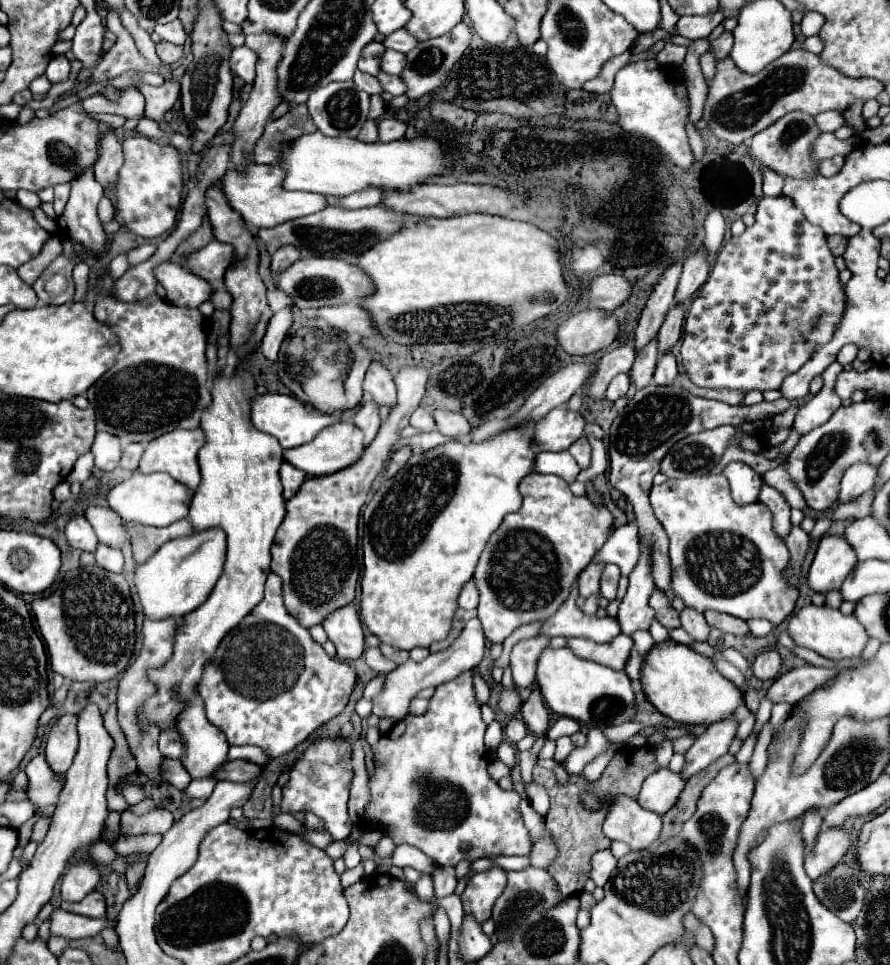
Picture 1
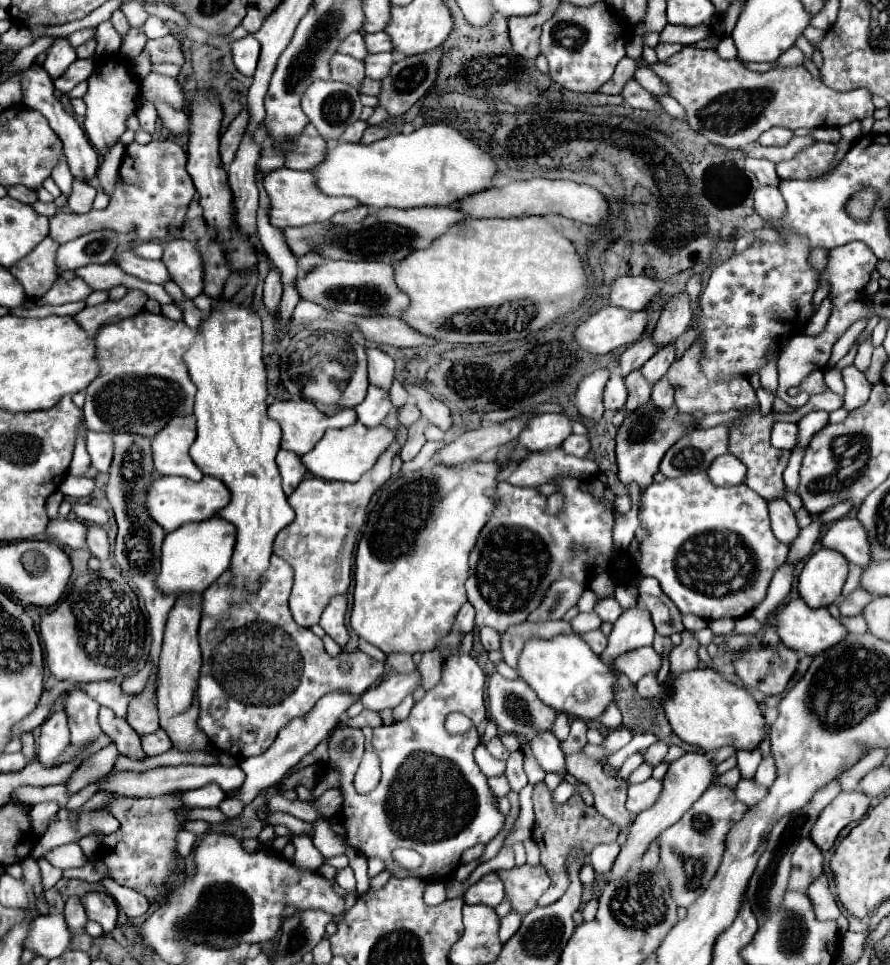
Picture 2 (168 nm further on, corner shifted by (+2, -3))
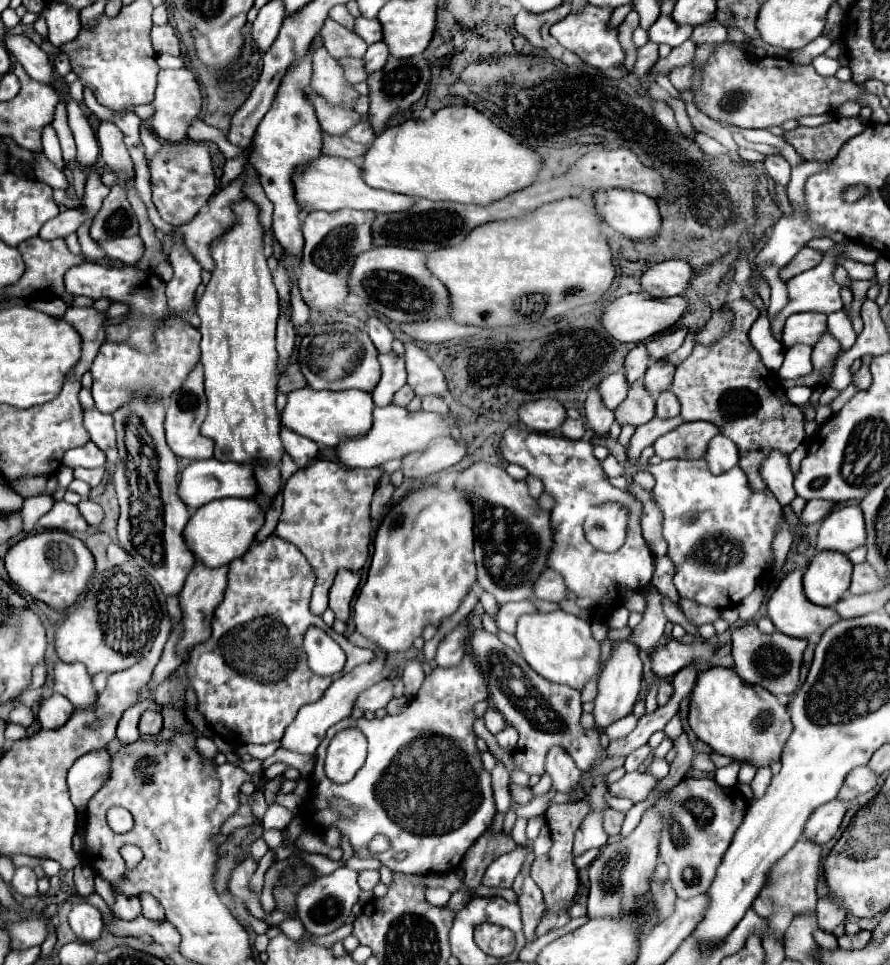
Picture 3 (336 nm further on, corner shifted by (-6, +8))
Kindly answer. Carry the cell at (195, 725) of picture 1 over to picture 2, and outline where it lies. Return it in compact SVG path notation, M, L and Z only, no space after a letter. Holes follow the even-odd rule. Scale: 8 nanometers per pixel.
M201 593L181 595L177 597L165 627L163 649L159 657L157 671L157 709L161 719L161 729L167 731L173 745L177 749L197 749L197 751L213 751L207 743L205 735L197 731L197 671L201 667L201 651L199 651L199 619L201 619Z

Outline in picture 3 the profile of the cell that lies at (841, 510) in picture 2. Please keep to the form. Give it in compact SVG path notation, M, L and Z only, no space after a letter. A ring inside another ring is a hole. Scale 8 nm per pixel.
M809 500L803 514L801 514L801 522L803 524L813 524L813 522L821 522L831 508L835 506L833 500Z

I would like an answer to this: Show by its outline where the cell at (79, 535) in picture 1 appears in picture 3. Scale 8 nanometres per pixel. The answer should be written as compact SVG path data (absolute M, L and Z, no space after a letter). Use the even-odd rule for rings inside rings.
M55 502L53 508L39 518L37 522L41 528L47 530L65 530L65 532L87 532L89 524L79 514L79 508L67 502Z

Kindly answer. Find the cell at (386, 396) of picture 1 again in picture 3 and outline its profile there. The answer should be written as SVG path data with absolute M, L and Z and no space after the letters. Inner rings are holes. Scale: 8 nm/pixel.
M369 318L367 320L367 332L369 332L375 348L379 350L379 354L389 354L391 352L393 334L379 318Z

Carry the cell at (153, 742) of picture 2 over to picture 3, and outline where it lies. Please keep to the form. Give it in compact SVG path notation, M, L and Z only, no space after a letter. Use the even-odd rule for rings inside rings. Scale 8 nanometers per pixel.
M145 712L139 720L139 732L141 734L159 734L163 728L163 718L157 712Z

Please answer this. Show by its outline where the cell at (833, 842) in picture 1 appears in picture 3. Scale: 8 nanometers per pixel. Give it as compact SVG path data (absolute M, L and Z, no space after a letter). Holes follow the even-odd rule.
M821 898L817 902L817 922L819 928L825 932L831 932L837 924L841 924L845 920L845 908L841 908L833 898Z

